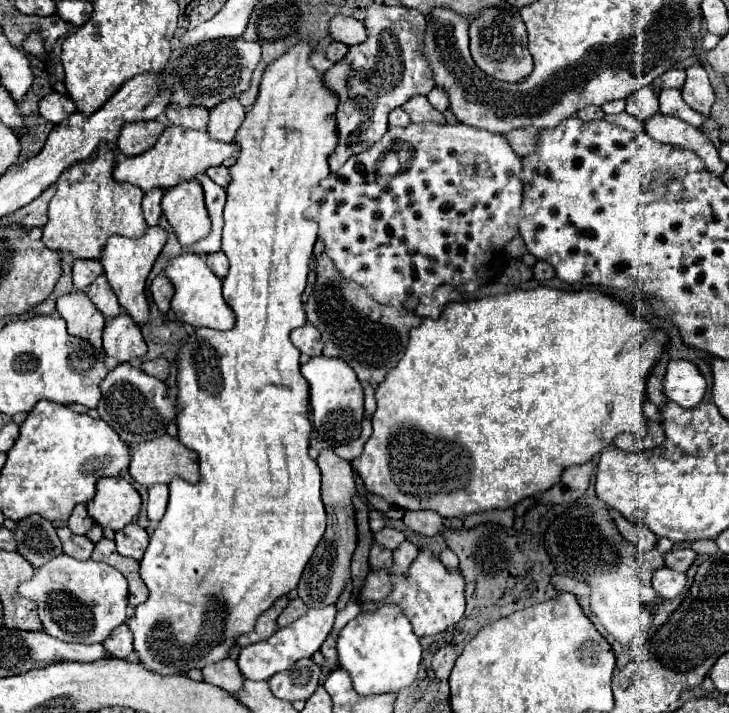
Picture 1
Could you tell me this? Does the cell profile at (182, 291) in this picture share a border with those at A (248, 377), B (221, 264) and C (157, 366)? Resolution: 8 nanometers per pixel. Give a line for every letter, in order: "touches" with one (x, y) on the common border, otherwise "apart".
A: touches (229, 308)
B: touches (211, 269)
C: apart

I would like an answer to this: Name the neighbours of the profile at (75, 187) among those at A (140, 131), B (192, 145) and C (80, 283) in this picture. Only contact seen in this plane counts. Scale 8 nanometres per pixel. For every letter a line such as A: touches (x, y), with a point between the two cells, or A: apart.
A: touches (118, 149)
B: touches (125, 181)
C: touches (88, 258)

